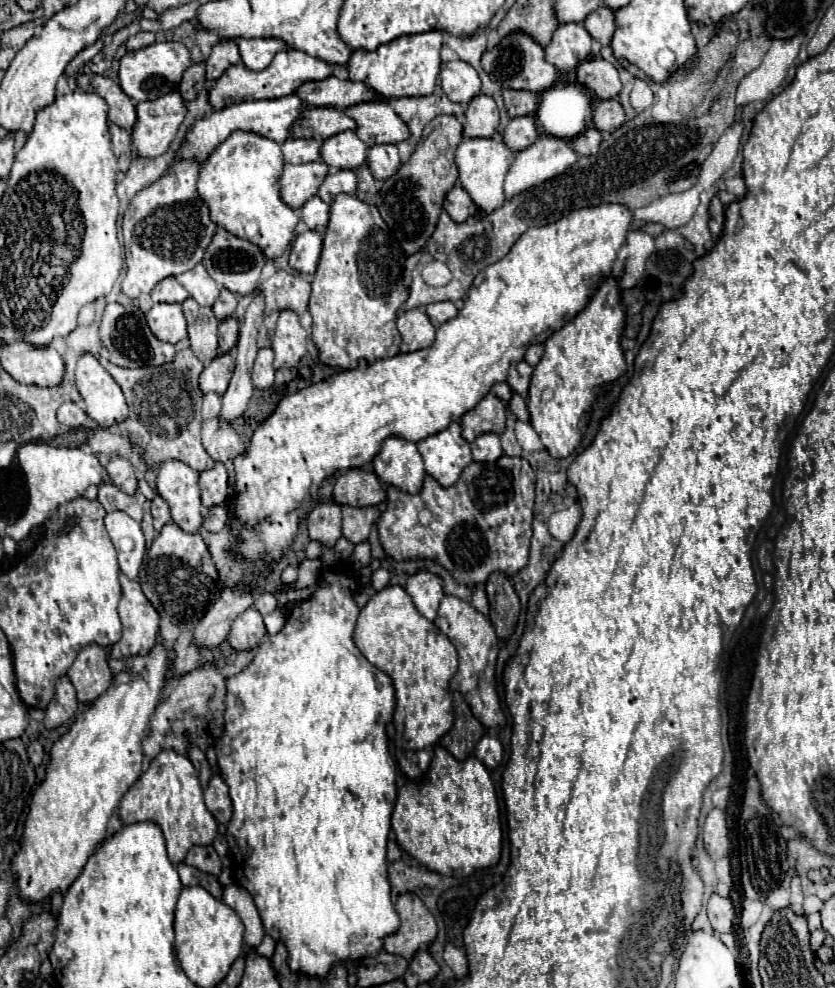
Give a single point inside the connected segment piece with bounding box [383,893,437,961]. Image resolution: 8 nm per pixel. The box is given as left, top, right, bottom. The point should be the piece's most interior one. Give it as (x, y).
(418, 927)

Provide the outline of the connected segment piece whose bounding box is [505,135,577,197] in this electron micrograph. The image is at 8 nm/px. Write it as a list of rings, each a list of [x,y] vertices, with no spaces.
[[[541,135],[531,147],[517,153],[505,177],[505,197],[541,185],[543,181],[563,173],[575,161],[577,153],[569,141]]]

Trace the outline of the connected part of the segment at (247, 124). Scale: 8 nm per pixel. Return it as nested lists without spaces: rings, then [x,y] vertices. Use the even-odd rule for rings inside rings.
[[[293,93],[291,97],[281,97],[279,101],[243,101],[239,105],[229,105],[227,109],[213,111],[211,115],[199,119],[191,127],[191,131],[185,137],[183,147],[177,153],[177,159],[183,159],[183,157],[199,157],[199,161],[205,161],[207,155],[219,143],[223,143],[229,137],[229,133],[233,133],[235,129],[253,131],[253,133],[259,133],[263,137],[269,137],[269,139],[273,139],[277,143],[285,143],[287,137],[289,137],[291,125],[297,121],[297,117],[301,115],[303,107],[305,107],[303,99],[297,93]]]

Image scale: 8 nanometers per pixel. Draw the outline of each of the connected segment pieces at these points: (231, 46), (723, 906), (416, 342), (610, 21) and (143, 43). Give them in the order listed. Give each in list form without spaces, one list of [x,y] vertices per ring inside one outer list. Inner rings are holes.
[[[219,41],[213,47],[213,53],[207,59],[207,81],[215,81],[223,75],[223,71],[231,65],[239,65],[241,55],[235,41]]]
[[[713,895],[707,903],[707,913],[709,913],[709,921],[711,921],[715,933],[731,933],[733,931],[735,911],[733,911],[733,905],[729,899]]]
[[[411,309],[397,315],[397,329],[403,337],[401,351],[411,353],[429,347],[435,341],[435,327],[423,309]]]
[[[601,5],[597,11],[589,13],[585,19],[585,29],[597,39],[601,45],[609,45],[615,33],[615,11],[607,5]]]
[[[137,33],[137,35],[133,35],[133,37],[129,37],[129,41],[125,43],[125,47],[127,47],[127,51],[131,53],[131,51],[137,51],[137,49],[143,49],[143,47],[147,47],[147,45],[151,45],[155,41],[155,33]]]

